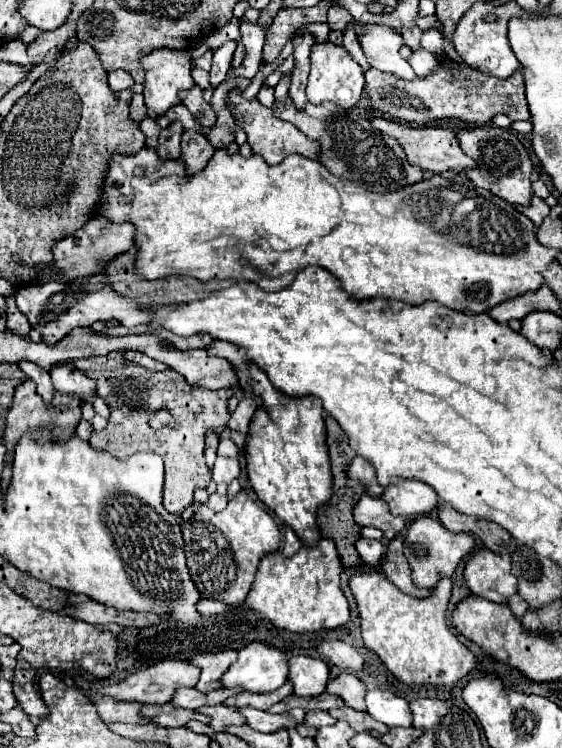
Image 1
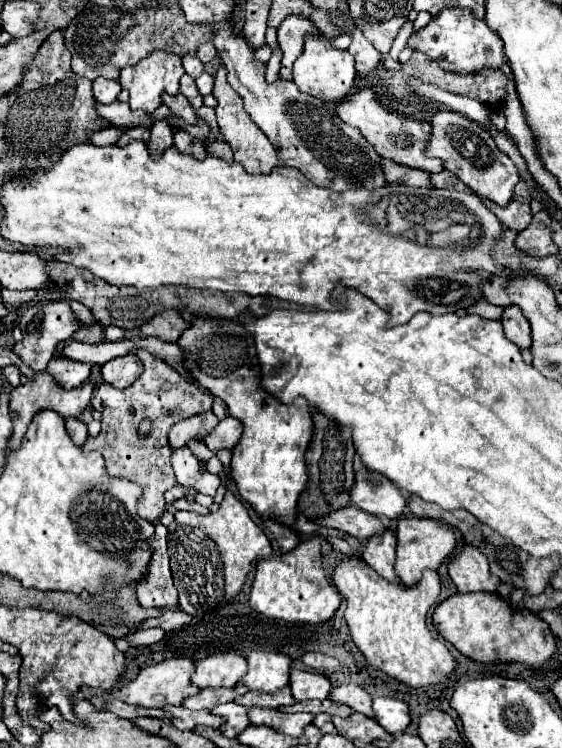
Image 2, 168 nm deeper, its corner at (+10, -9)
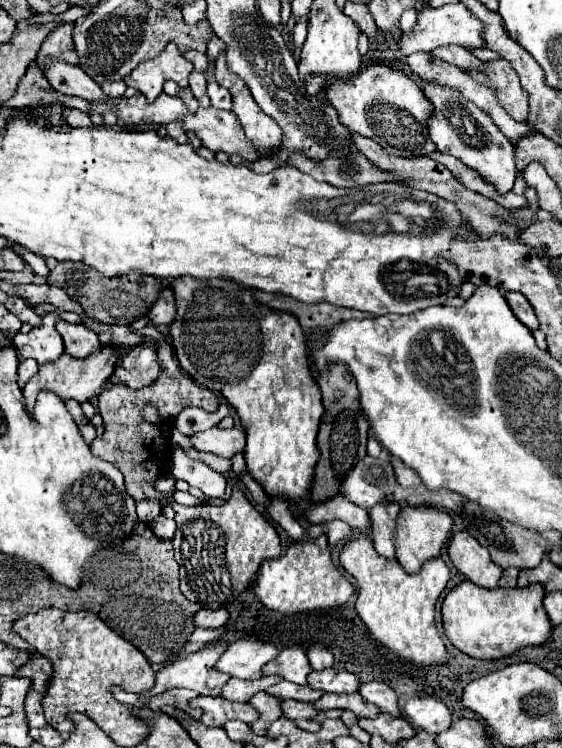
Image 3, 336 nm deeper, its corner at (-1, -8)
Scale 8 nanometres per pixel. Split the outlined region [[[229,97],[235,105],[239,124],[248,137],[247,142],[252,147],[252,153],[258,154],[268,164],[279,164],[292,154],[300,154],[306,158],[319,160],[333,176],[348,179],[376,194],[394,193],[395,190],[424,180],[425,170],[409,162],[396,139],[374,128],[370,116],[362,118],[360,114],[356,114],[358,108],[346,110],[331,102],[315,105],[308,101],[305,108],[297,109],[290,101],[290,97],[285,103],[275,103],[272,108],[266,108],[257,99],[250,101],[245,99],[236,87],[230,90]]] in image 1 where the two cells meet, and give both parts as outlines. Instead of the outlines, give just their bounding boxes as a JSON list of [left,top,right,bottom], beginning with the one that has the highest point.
[[229,87,320,165],[271,97,425,194]]

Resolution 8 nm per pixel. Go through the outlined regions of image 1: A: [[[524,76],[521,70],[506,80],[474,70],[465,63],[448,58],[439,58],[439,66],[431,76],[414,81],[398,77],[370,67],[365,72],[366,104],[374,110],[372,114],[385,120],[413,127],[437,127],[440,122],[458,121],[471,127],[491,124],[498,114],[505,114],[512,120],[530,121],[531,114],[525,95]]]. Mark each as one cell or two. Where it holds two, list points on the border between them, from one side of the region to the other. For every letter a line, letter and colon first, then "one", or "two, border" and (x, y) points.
A: one

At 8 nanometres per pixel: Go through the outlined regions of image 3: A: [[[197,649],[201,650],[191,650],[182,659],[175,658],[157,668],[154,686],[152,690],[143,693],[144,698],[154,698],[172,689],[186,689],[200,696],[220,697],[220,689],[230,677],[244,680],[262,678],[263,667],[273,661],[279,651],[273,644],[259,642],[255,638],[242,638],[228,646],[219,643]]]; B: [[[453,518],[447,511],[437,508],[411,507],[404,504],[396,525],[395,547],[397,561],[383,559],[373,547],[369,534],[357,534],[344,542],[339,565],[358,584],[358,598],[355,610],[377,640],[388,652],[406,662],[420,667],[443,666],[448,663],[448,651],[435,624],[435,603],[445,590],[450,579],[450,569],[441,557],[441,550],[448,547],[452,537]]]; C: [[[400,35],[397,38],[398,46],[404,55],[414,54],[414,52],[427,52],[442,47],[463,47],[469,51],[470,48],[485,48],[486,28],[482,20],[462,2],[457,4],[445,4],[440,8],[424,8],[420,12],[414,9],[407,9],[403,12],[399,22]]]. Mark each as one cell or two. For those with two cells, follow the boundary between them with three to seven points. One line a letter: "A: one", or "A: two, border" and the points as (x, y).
A: two, border (227, 646), (216, 660), (214, 667), (218, 671), (230, 676)
B: two, border (439, 558), (433, 557), (429, 559), (418, 571), (412, 573), (408, 573), (398, 561)
C: two, border (418, 13), (412, 31), (407, 34), (400, 33)

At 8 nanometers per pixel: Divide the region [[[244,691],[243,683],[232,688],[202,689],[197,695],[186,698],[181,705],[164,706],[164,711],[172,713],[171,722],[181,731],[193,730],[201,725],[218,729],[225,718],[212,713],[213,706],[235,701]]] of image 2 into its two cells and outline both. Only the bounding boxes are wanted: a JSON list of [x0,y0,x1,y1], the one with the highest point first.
[[183,683,244,710],[164,704,225,731]]

